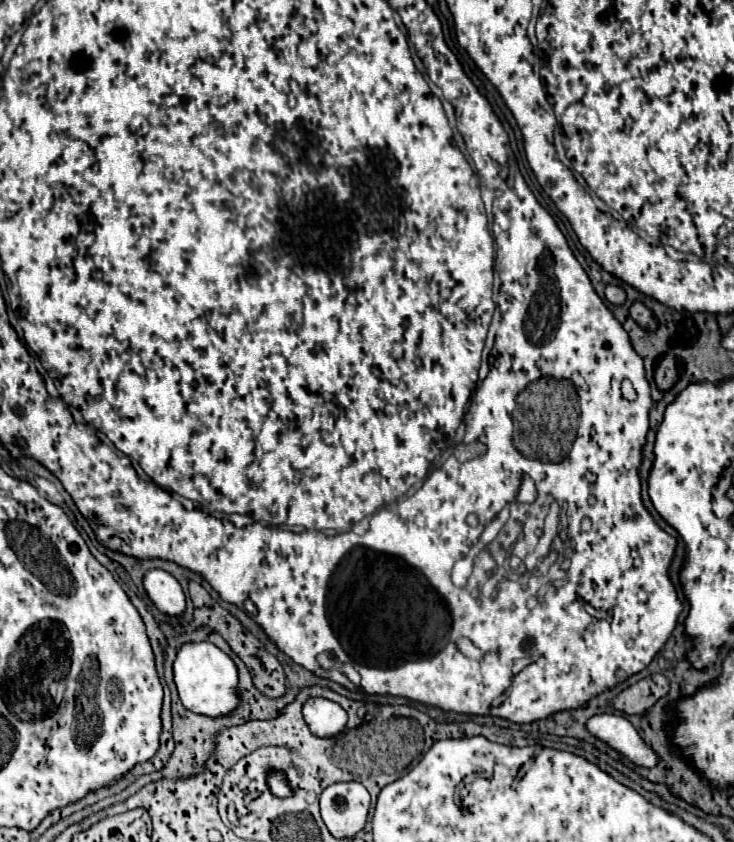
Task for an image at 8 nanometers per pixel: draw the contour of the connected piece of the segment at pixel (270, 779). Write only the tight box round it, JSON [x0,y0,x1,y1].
[267,768,295,798]

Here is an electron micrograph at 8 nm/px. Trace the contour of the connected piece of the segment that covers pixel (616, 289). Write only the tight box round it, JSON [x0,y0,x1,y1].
[605,284,625,304]

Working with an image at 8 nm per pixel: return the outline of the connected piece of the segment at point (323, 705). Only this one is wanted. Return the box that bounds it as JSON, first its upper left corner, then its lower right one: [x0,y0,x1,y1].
[302,698,347,738]

